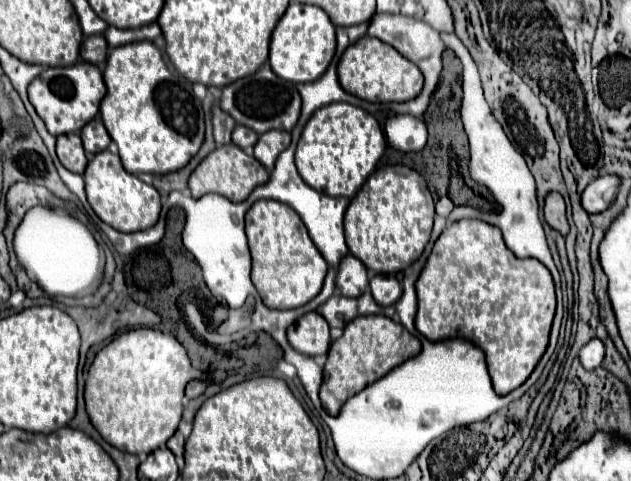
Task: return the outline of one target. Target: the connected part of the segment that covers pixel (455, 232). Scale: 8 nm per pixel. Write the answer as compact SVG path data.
M461 220L447 226L415 288L419 298L417 330L433 342L465 338L481 348L499 396L519 388L531 376L549 344L555 286L547 266L535 258L517 258L505 246L497 226L483 220Z

